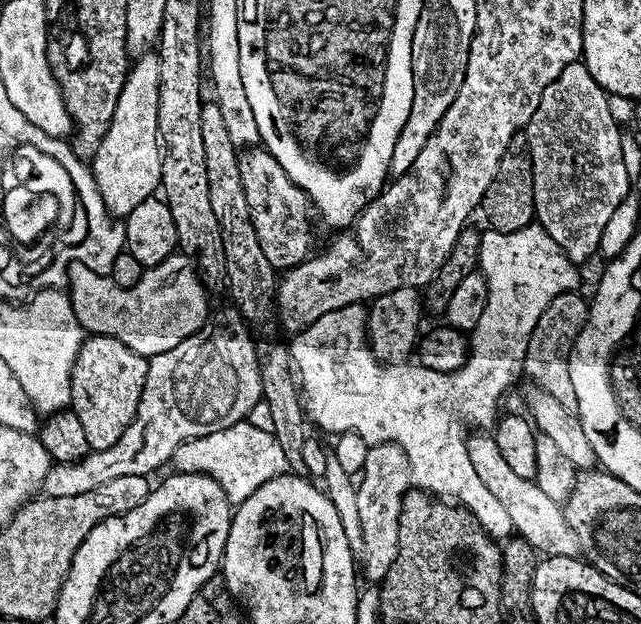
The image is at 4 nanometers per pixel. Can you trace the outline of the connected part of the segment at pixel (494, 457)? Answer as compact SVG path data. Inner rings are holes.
M469 435L467 441L470 462L474 466L474 470L478 470L478 478L482 478L486 490L490 490L490 494L494 494L494 498L498 498L498 502L502 502L502 507L506 509L506 514L510 514L510 522L515 535L519 539L530 542L530 546L545 557L579 557L581 550L578 534L574 534L562 505L554 502L554 498L549 498L538 487L535 480L521 478L510 467L510 462L506 462L506 458L502 458L502 454L498 454L498 442L495 435Z

